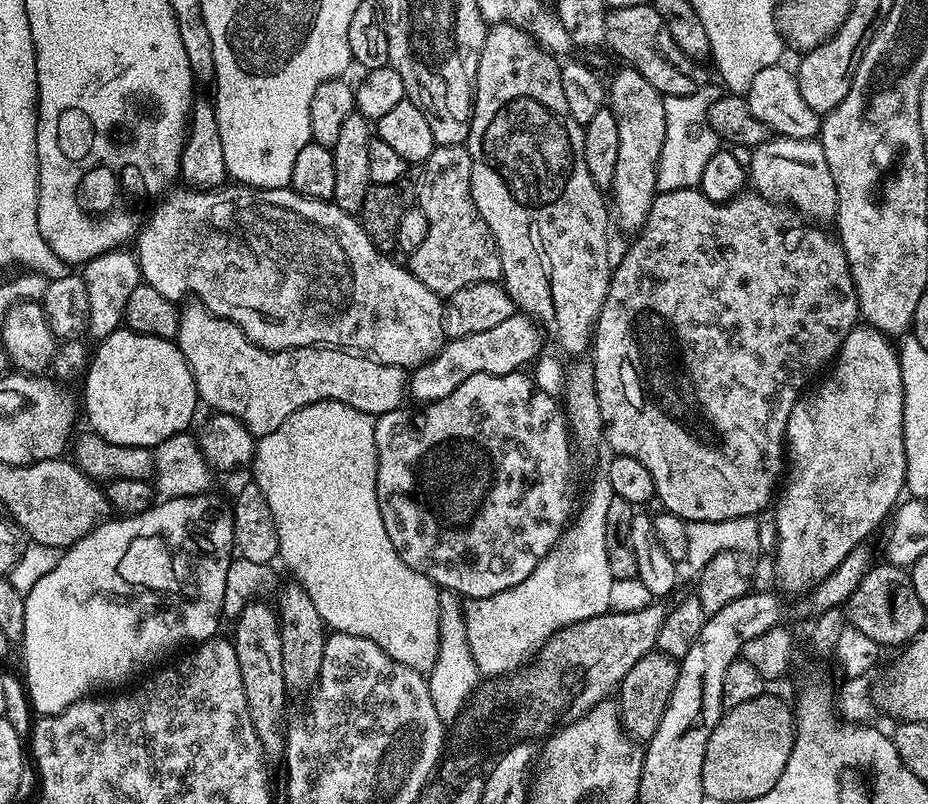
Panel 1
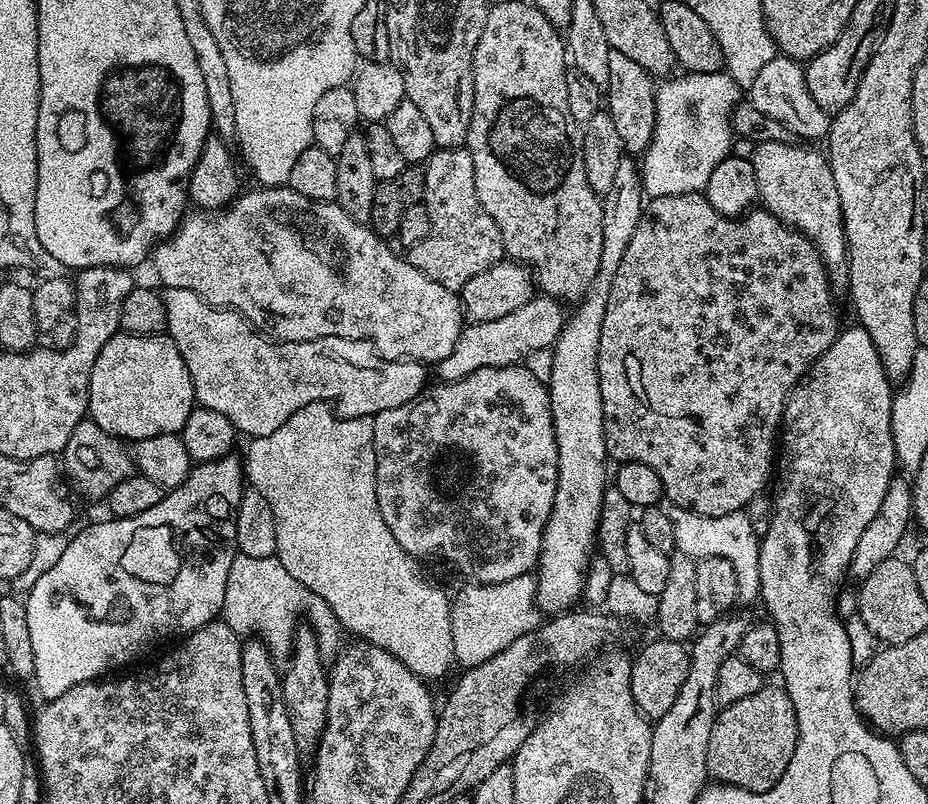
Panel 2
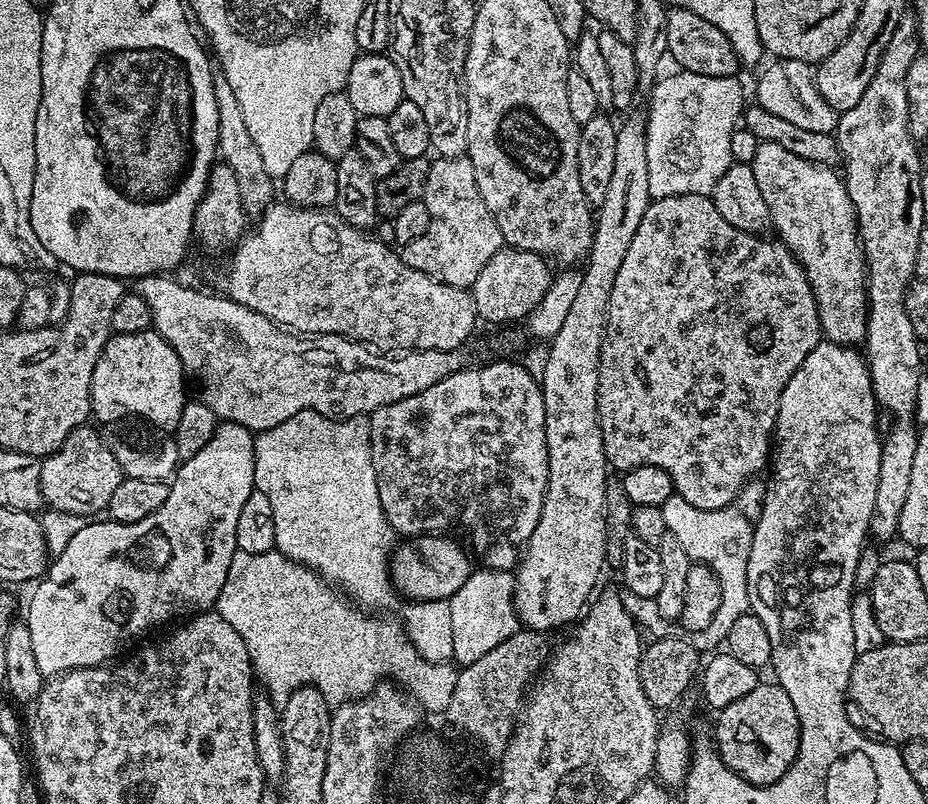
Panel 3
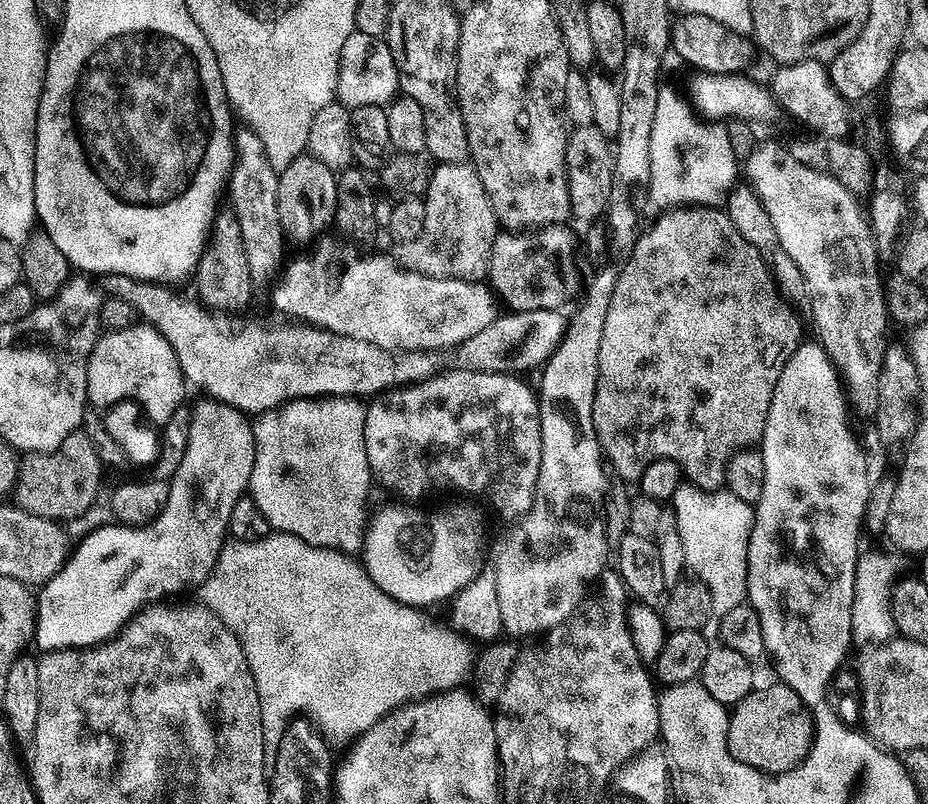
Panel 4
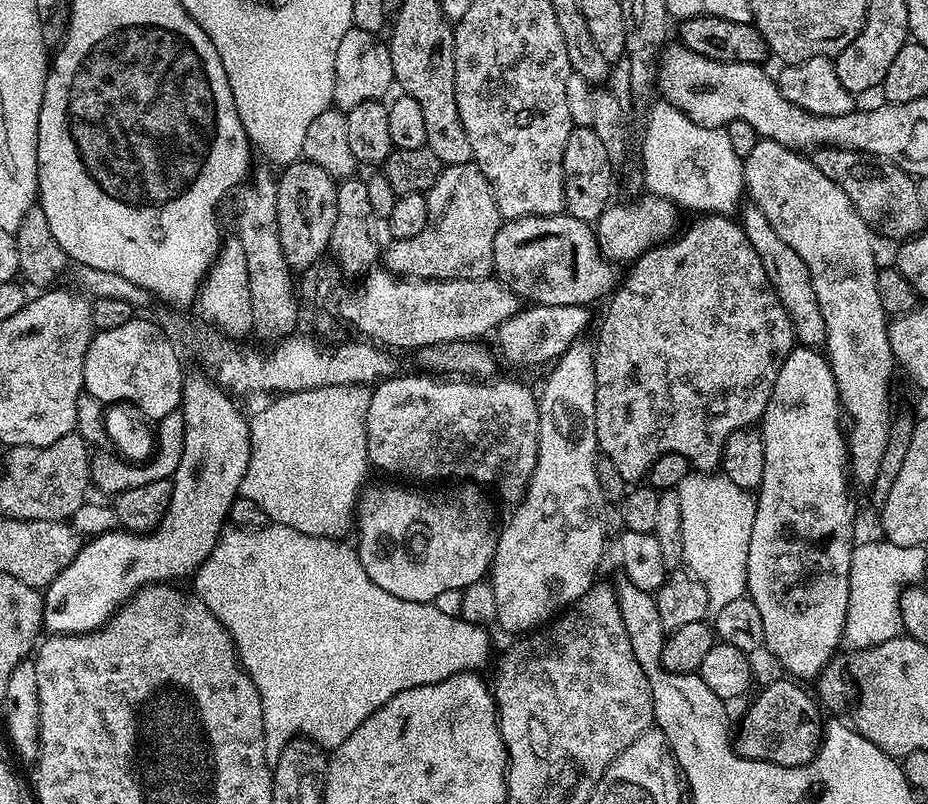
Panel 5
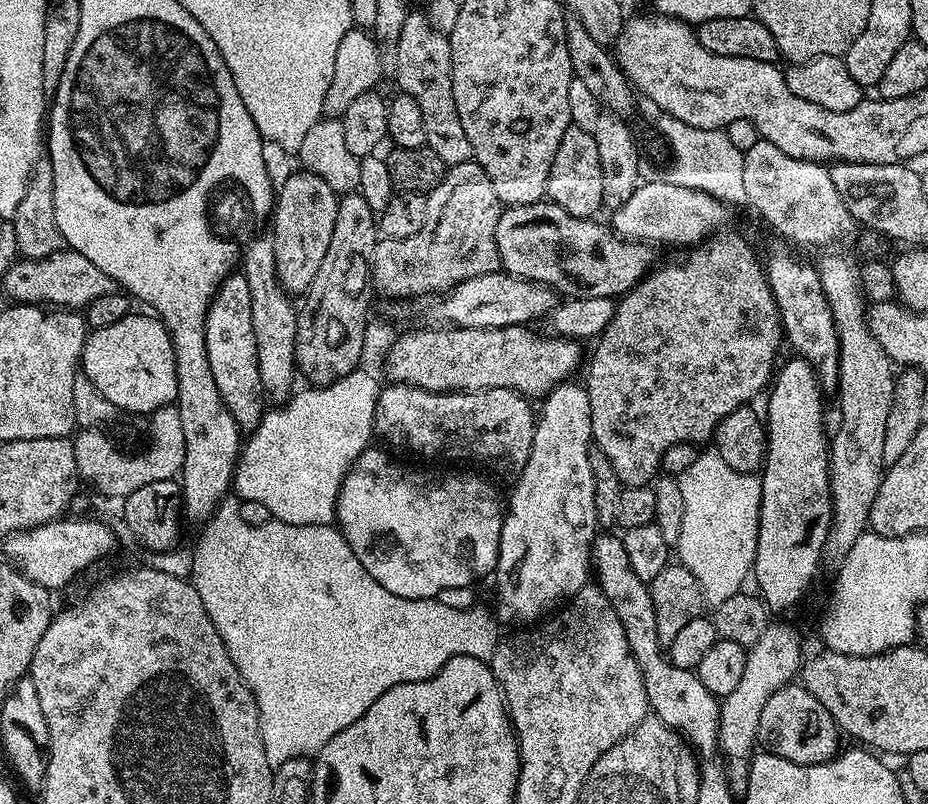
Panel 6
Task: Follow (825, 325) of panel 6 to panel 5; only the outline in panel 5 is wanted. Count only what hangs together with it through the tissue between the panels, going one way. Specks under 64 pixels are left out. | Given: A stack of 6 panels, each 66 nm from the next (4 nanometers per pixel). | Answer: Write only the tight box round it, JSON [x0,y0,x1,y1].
[738,202,824,346]

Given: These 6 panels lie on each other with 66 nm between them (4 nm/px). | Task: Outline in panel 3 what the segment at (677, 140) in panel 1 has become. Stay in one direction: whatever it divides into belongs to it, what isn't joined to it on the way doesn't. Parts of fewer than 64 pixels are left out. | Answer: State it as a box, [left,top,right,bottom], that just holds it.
[646,70,746,200]

